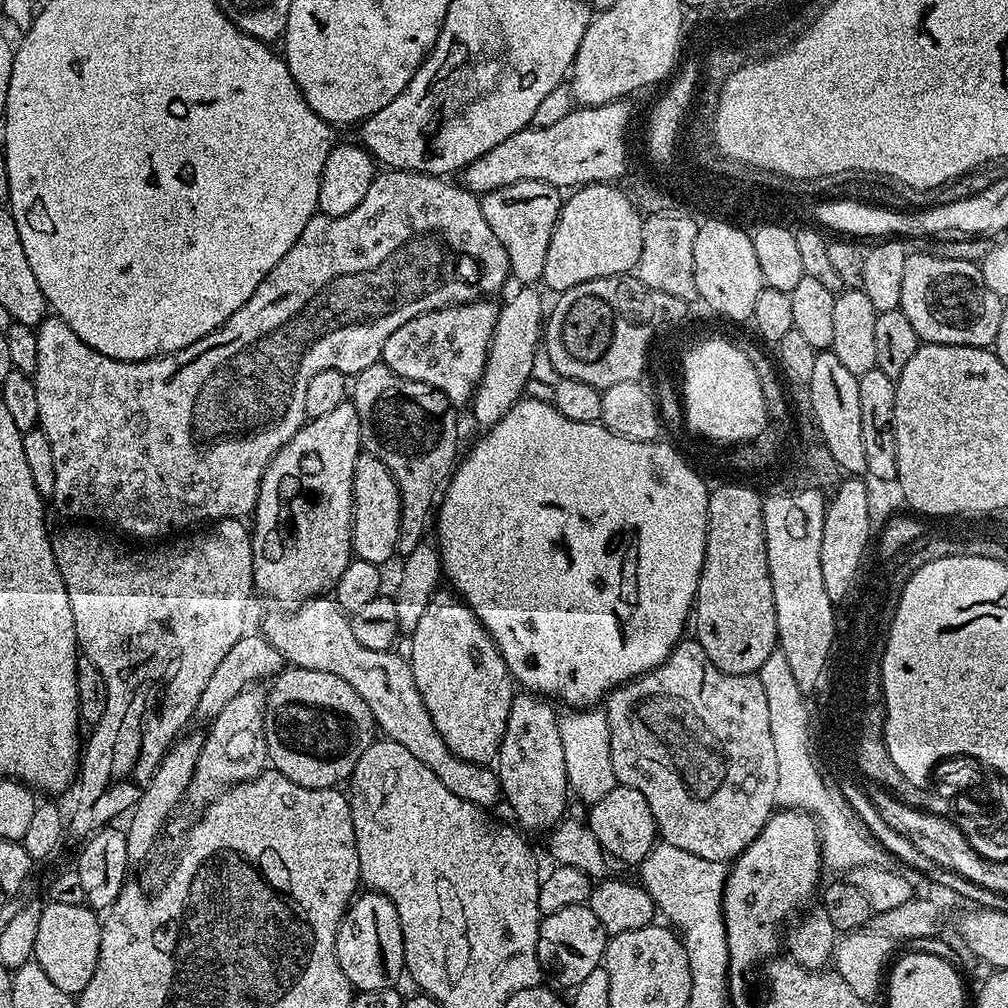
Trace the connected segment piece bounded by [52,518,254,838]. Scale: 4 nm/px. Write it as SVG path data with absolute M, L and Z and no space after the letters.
M243 519L218 520L205 527L208 528L205 532L193 531L176 538L181 540L173 539L159 546L136 546L140 548L133 552L107 540L92 529L95 527L80 527L84 528L64 528L55 533L52 549L62 582L66 582L66 594L70 594L79 651L83 659L94 662L102 670L108 695L106 714L91 729L92 737L89 740L87 737L82 748L78 783L74 788L80 797L66 824L71 835L73 832L79 838L87 838L109 827L115 816L124 811L125 815L136 807L159 768L160 759L187 729L184 727L188 719L195 717L198 698L202 698L202 690L206 690L214 669L226 658L230 646L246 635L244 615L248 612L248 599L254 596L254 585L252 533Z

